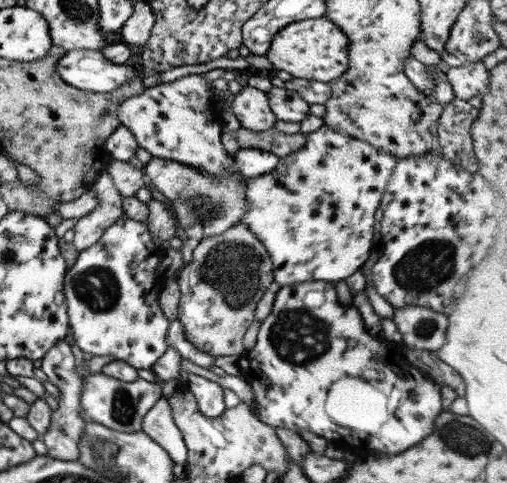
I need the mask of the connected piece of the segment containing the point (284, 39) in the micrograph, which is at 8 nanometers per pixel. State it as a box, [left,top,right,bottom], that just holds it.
[265,17,347,83]

